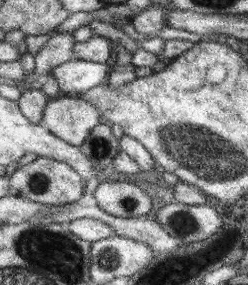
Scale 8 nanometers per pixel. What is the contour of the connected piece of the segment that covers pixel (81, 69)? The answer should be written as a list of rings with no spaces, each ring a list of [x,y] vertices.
[[[74,58],[54,67],[50,73],[57,81],[59,94],[73,96],[106,81],[110,68],[111,63]]]

